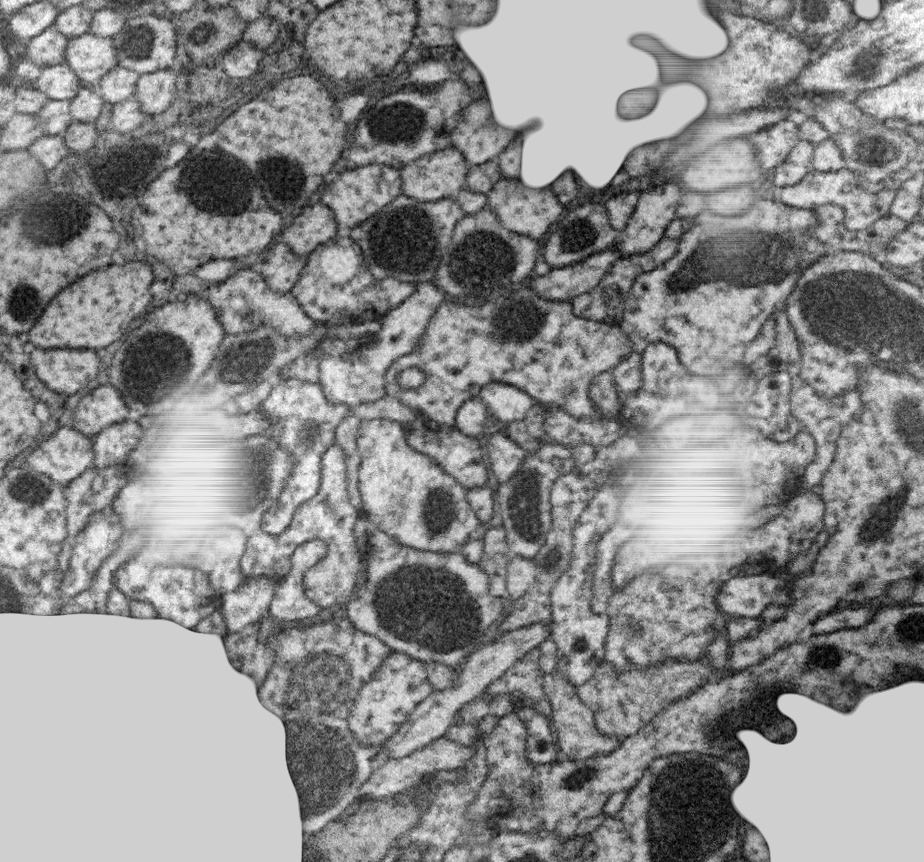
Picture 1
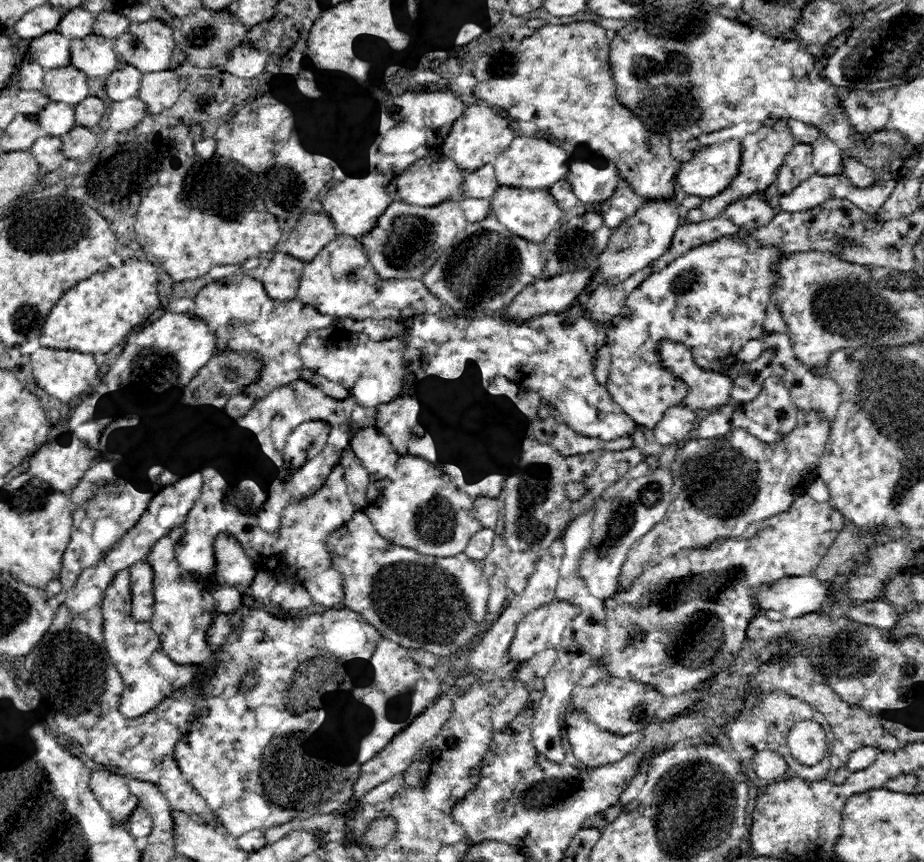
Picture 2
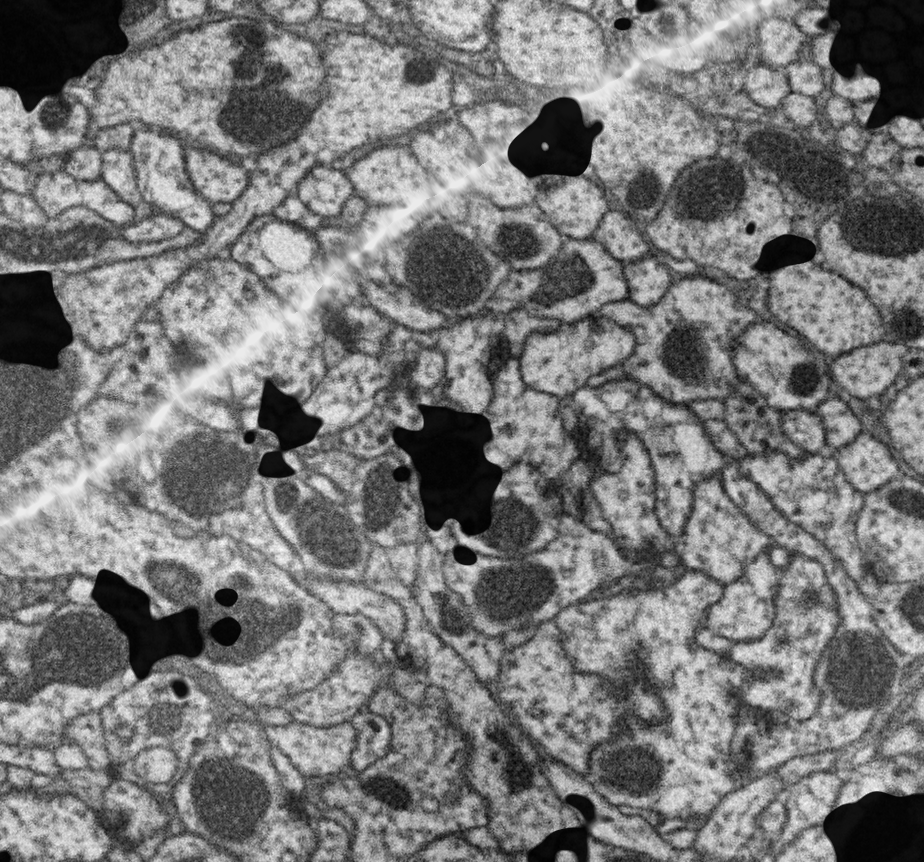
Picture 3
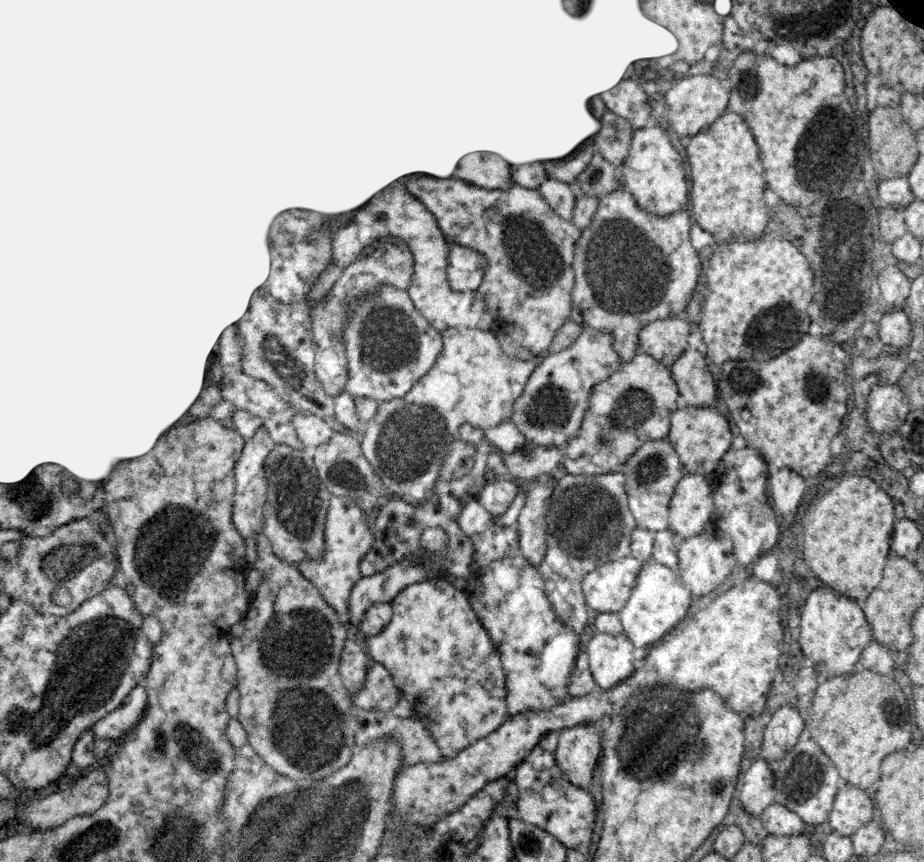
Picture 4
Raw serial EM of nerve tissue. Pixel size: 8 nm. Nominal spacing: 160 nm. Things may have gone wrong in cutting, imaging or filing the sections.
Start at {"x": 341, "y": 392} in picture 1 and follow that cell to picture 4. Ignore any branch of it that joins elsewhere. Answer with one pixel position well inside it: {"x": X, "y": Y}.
{"x": 554, "y": 400}

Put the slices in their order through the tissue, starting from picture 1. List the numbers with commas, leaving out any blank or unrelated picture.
1, 2, 3, 4

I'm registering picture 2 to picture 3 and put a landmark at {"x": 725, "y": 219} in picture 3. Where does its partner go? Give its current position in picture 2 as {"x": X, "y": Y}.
{"x": 205, "y": 224}

